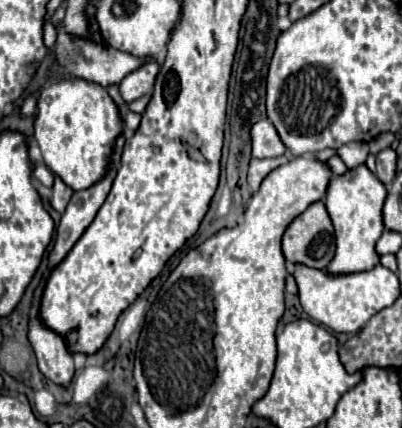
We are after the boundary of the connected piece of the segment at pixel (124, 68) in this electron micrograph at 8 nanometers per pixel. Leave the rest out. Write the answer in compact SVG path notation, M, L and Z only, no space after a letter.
M58 33L58 41L56 41L56 57L58 57L58 63L62 67L68 67L76 73L76 77L80 79L86 79L86 81L92 81L92 83L98 83L102 85L104 89L108 89L110 85L118 85L128 73L136 71L138 67L150 63L150 61L156 61L154 57L132 57L130 53L124 53L124 51L118 51L118 49L112 49L110 45L94 45L90 41L84 41L84 39L76 39L68 33Z

